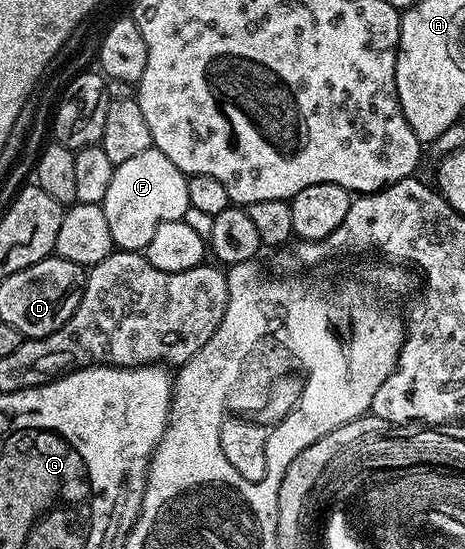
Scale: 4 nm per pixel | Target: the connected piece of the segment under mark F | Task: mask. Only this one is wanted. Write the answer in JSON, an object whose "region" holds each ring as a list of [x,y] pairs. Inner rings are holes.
{"region":[[[154,148],[116,166],[101,204],[105,220],[109,220],[112,243],[123,252],[143,252],[161,224],[183,221],[189,207],[187,180],[188,175],[182,174],[169,156]]]}

